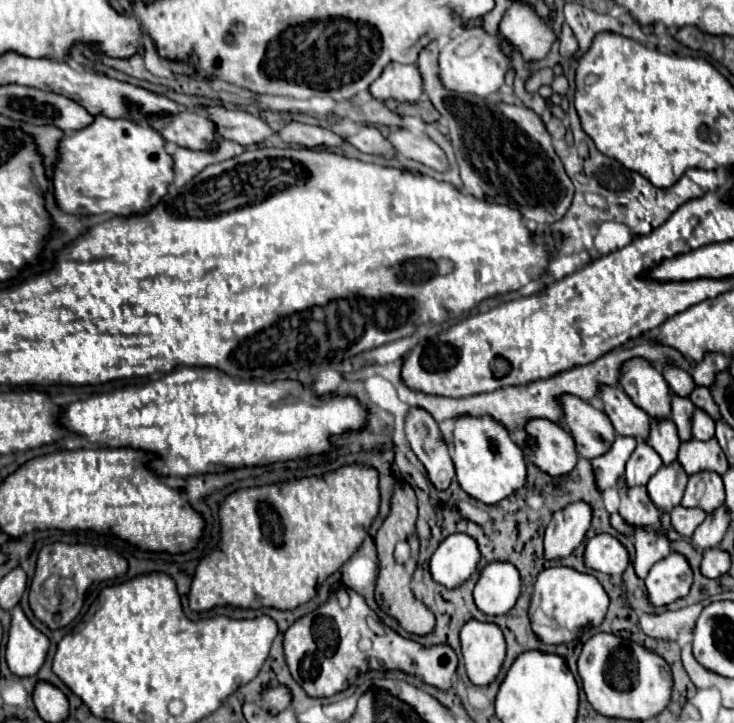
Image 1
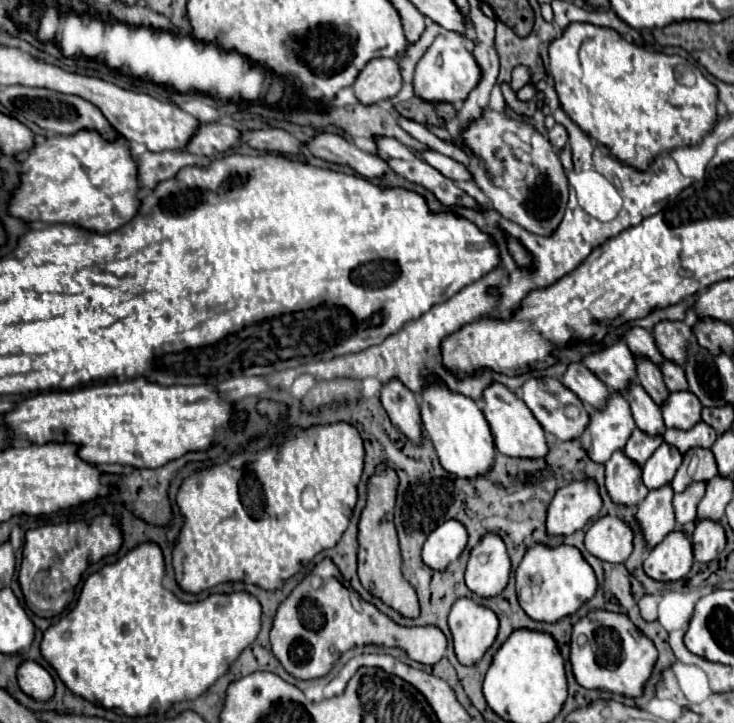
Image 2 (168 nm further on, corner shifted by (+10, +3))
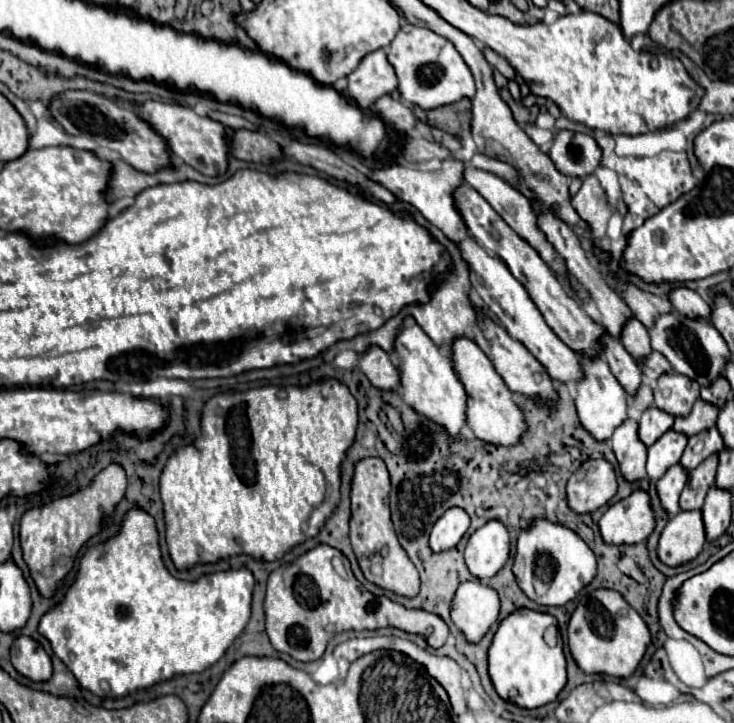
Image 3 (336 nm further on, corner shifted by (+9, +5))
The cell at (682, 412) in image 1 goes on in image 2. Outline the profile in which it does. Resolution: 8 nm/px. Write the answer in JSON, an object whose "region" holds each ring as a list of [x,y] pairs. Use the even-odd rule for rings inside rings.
{"region":[[[634,356],[634,358],[636,358],[636,380],[644,386],[644,390],[656,404],[662,404],[662,400],[666,400],[668,396],[668,390],[664,386],[660,368],[646,356]]]}

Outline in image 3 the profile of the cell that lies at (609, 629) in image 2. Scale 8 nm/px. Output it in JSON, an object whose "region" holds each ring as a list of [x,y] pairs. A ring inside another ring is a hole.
{"region":[[[591,590],[581,596],[569,620],[569,650],[585,674],[607,674],[629,678],[643,660],[651,644],[651,634],[643,618],[615,590]]]}

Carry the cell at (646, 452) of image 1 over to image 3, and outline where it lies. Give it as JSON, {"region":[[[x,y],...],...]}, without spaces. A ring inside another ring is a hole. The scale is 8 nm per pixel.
{"region":[[[649,406],[641,420],[639,420],[639,430],[637,430],[637,436],[639,440],[645,444],[645,446],[651,446],[655,444],[671,426],[673,426],[673,416],[655,408],[655,406]]]}

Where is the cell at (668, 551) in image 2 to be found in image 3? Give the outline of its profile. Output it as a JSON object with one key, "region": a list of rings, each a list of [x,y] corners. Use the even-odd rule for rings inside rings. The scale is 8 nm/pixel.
{"region":[[[701,510],[679,512],[669,518],[657,546],[657,556],[663,564],[677,568],[695,560],[705,544],[705,528]]]}

